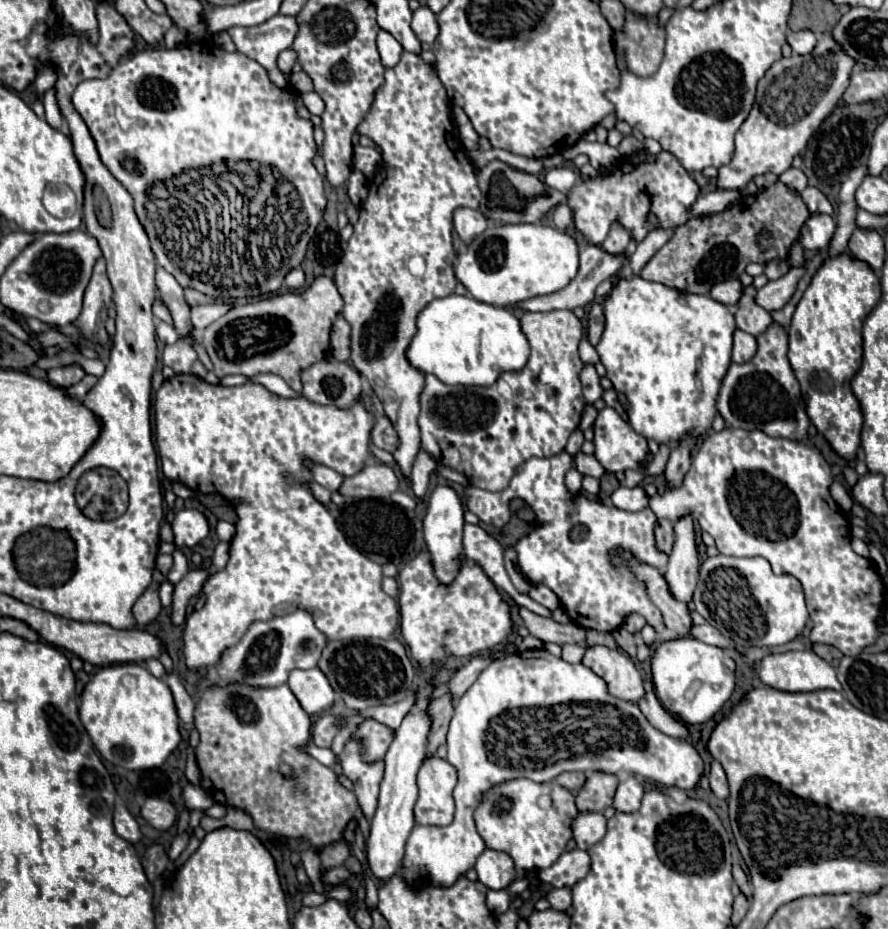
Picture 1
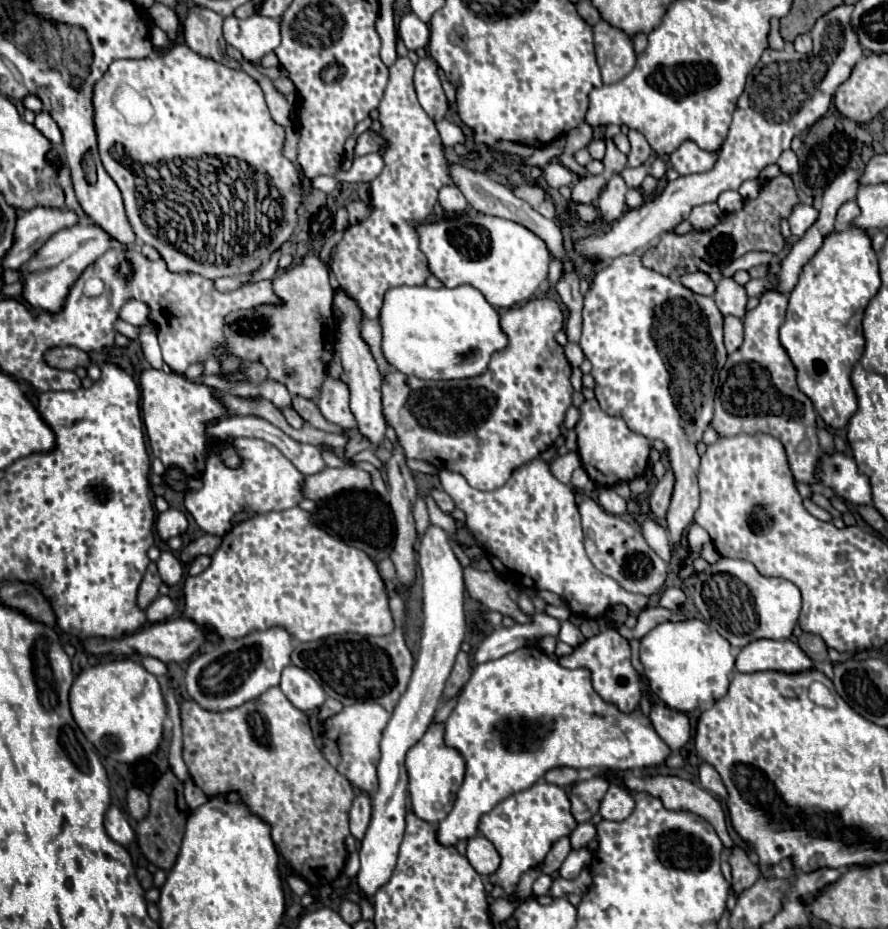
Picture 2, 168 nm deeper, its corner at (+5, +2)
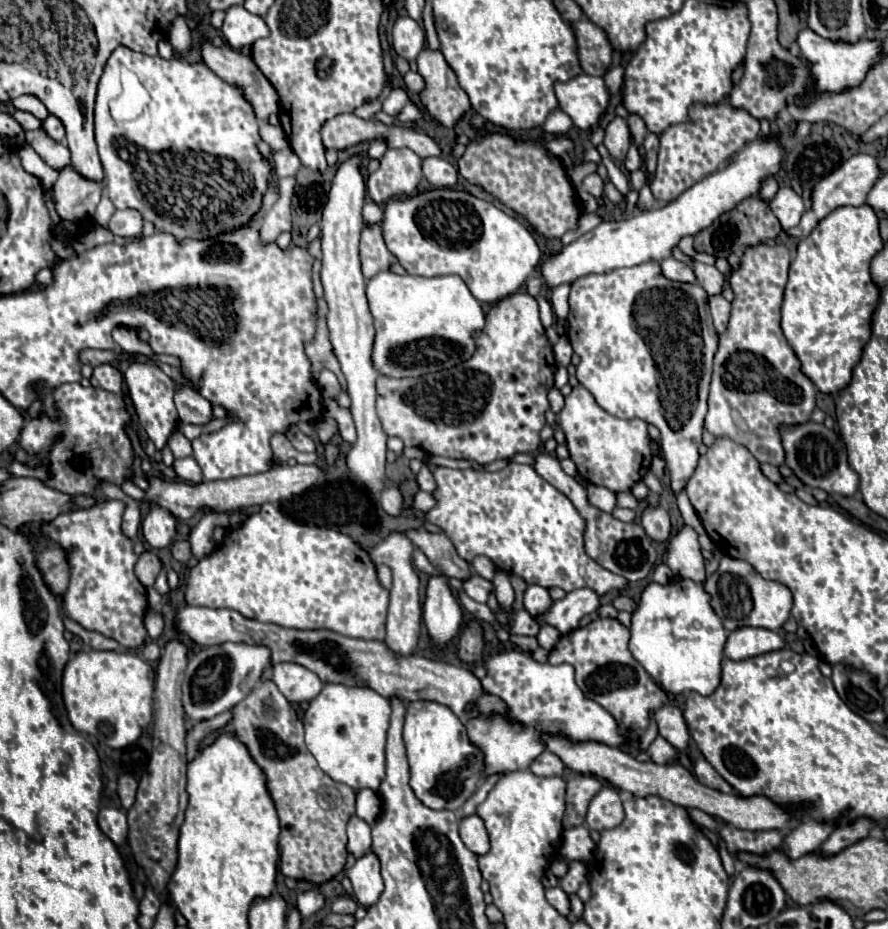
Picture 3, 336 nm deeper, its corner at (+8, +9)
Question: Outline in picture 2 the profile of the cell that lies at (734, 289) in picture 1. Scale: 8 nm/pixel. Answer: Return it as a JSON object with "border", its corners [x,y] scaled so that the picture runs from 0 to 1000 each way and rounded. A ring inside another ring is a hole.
{"border":[[[784,292],[784,294],[775,294],[775,296],[768,296],[766,300],[777,313],[786,315],[786,318],[804,318],[806,313],[806,305],[791,292]]]}

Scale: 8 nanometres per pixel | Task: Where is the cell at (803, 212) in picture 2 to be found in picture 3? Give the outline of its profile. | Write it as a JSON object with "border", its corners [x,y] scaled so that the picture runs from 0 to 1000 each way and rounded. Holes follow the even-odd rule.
{"border":[[[877,202],[877,207],[864,217],[864,222],[873,228],[882,248],[898,243],[902,230],[907,228],[904,213],[895,209],[891,202]]]}

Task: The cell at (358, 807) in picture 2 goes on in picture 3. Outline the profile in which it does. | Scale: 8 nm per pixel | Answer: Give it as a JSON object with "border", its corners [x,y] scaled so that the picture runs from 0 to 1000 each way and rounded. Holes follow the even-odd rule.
{"border":[[[398,878],[391,887],[391,900],[393,900],[391,917],[400,924],[411,921],[413,915],[418,913],[418,889],[411,883]]]}

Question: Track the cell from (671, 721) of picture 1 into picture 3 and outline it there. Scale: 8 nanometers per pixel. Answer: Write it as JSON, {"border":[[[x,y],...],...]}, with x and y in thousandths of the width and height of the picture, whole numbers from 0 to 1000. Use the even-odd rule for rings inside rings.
{"border":[[[747,760],[738,766],[738,777],[742,781],[742,790],[756,799],[762,807],[771,807],[776,799],[776,786],[769,775],[769,769],[762,760]]]}

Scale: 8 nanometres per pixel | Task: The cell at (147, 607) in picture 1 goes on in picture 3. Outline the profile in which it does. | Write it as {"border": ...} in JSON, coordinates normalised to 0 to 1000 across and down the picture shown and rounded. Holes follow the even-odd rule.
{"border":[[[166,592],[157,598],[157,603],[152,607],[152,618],[161,626],[161,631],[168,633],[168,631],[172,631],[172,626],[177,622],[177,618],[181,616],[181,611],[184,611],[184,605],[179,603],[179,598]]]}

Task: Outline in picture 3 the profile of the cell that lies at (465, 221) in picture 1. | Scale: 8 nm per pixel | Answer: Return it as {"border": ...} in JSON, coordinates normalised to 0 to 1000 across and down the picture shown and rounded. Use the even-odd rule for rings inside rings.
{"border":[[[483,168],[474,172],[479,192],[490,202],[510,202],[515,198],[515,181],[499,168]]]}

